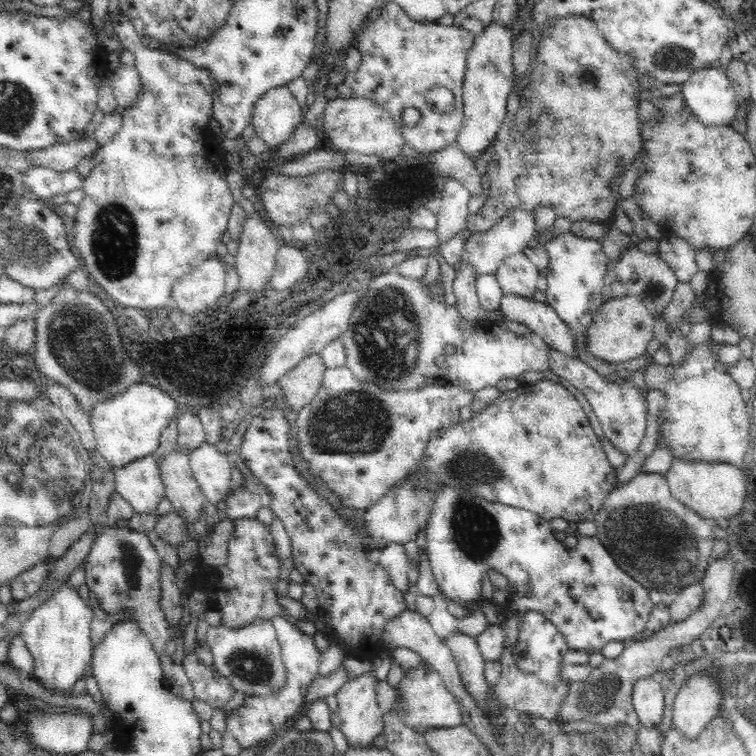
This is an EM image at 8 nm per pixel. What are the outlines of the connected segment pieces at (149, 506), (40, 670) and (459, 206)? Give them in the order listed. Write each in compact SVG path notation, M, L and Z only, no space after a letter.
M153 455L115 469L114 477L116 491L138 514L155 512L165 496L159 465Z
M64 580L56 594L50 594L46 602L30 613L21 626L23 638L32 658L34 659L34 680L52 692L63 695L66 690L80 678L86 677L84 670L92 658L92 642L90 641L90 622L98 612L86 606L78 595L78 591Z
M455 178L446 180L443 190L441 207L436 214L437 246L442 246L467 228L468 200L471 197L470 191Z

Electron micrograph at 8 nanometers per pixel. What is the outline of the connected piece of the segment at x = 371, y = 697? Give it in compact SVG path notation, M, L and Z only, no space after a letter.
M366 672L360 674L356 678L349 678L337 690L335 694L338 699L338 716L341 718L341 731L343 732L349 744L349 748L356 748L356 750L364 750L373 745L375 738L383 733L383 711L377 704L377 695L374 686L378 679L374 673Z

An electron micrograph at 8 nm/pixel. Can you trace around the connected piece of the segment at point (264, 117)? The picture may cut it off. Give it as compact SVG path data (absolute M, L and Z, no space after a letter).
M286 85L272 88L261 96L253 104L251 123L254 127L255 136L260 136L269 148L277 147L286 142L296 127L303 123L304 108L298 105L298 101L291 94Z

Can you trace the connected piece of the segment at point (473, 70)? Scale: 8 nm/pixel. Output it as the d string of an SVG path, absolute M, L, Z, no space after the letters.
M492 22L474 38L468 52L462 96L464 118L456 140L468 158L484 154L484 150L493 144L507 116L506 100L515 81L512 60L515 36L512 28Z

